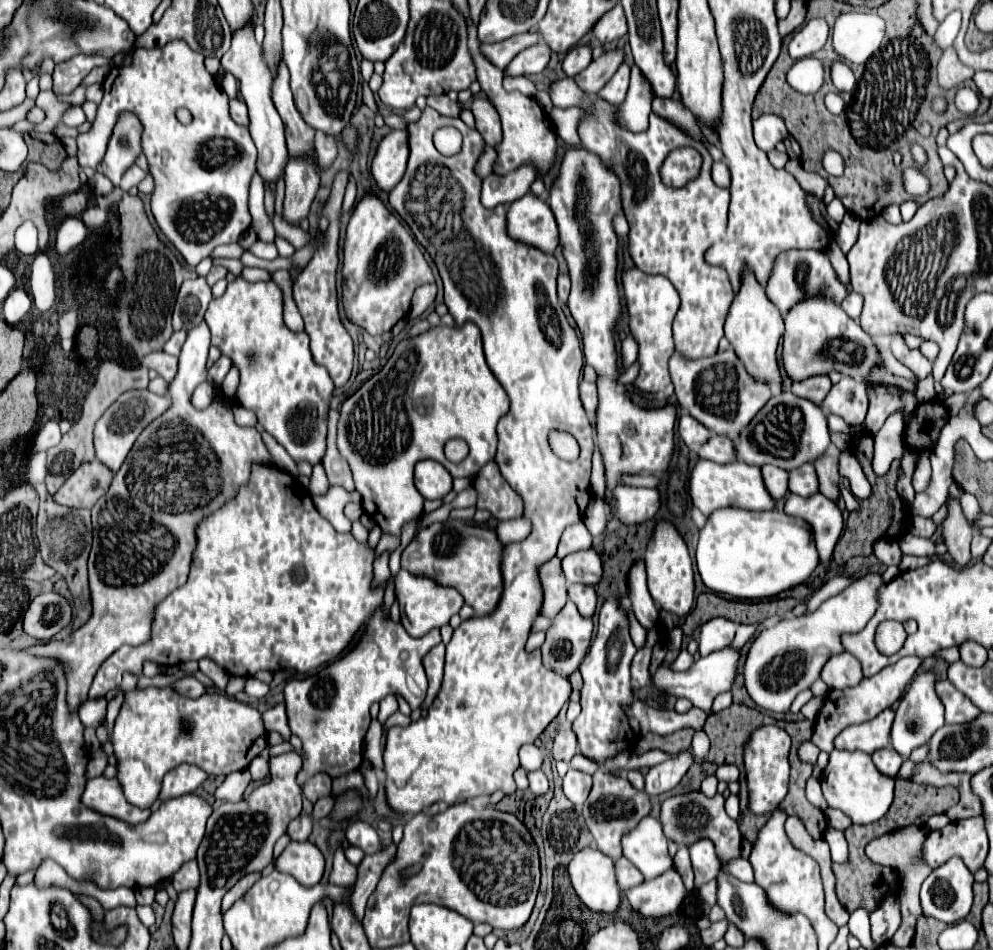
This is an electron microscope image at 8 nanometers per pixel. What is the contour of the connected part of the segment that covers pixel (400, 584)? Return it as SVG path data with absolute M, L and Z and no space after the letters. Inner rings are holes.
M399 570L399 574L395 576L395 592L397 592L397 600L401 604L403 626L415 638L427 634L433 628L441 628L441 626L449 624L449 618L453 614L457 614L461 610L461 606L465 604L463 596L455 588L441 586L427 576L415 576L407 570Z

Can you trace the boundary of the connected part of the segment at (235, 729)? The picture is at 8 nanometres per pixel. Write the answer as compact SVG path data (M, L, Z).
M171 686L127 692L111 732L111 744L117 758L115 778L127 802L143 810L157 800L163 776L175 766L187 762L199 766L209 776L227 776L245 770L269 746L257 708L237 702L225 693L187 698Z

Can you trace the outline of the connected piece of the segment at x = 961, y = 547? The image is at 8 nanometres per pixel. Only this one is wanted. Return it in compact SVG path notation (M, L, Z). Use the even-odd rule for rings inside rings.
M951 500L949 502L949 518L943 522L943 540L949 548L949 554L953 558L953 562L959 568L967 568L971 564L971 552L969 552L969 544L971 544L971 536L973 530L967 524L959 500Z

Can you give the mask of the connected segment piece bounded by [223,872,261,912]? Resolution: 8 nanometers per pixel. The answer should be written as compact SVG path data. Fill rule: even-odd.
M253 872L253 874L245 874L245 878L241 878L227 894L225 894L225 898L223 898L223 912L235 902L235 900L239 900L257 880L261 878L261 872Z

